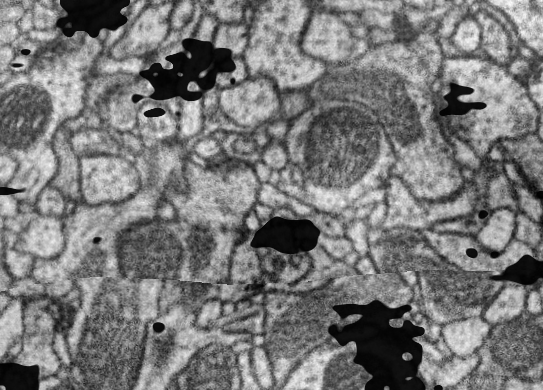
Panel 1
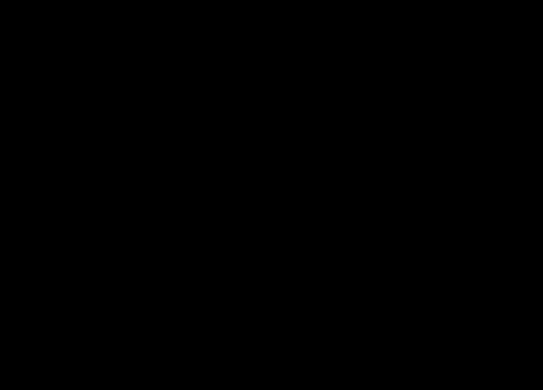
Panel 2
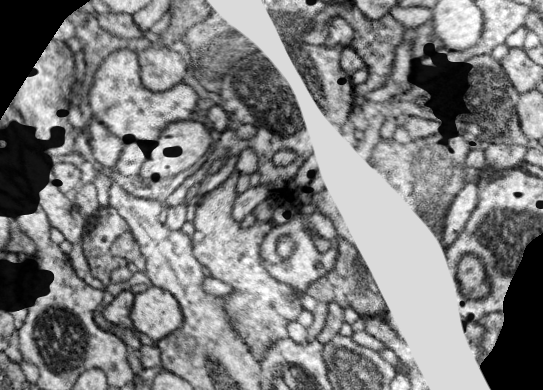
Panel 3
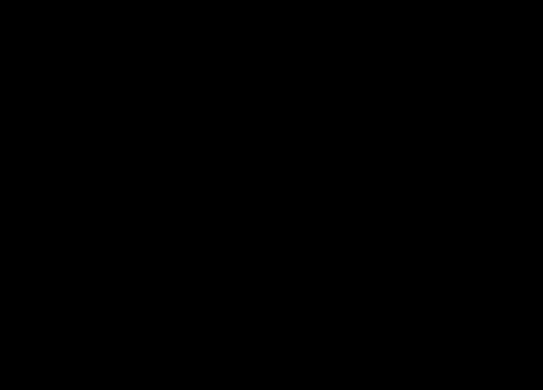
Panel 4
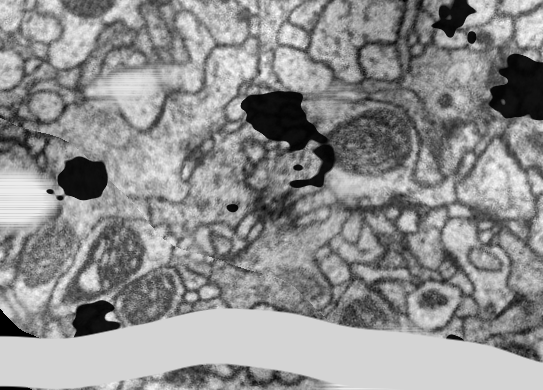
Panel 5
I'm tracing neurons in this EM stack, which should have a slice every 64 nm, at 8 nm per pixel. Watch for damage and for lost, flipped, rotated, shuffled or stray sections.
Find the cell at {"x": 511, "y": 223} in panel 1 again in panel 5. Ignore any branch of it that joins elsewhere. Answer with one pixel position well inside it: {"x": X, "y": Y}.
{"x": 430, "y": 307}

